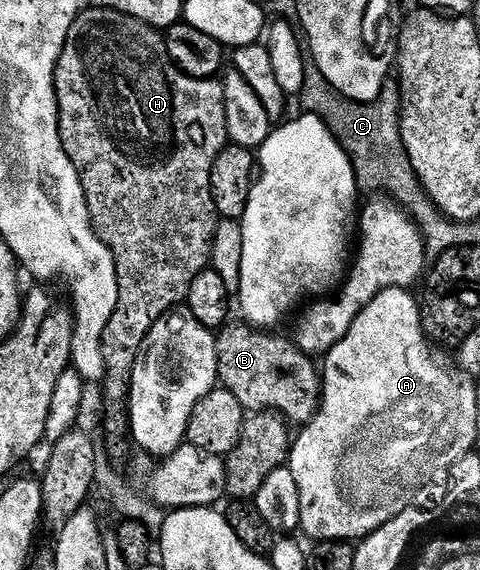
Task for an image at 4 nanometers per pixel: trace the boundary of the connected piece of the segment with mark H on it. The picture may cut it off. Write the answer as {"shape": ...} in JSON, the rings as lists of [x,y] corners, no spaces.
{"shape":[[[124,17],[116,26],[106,26],[101,37],[86,42],[81,49],[75,39],[69,40],[65,44],[56,65],[56,102],[60,112],[58,121],[60,141],[64,144],[64,150],[70,163],[74,163],[82,185],[88,185],[94,191],[94,193],[84,193],[84,198],[90,199],[88,213],[94,213],[96,221],[98,221],[98,223],[93,223],[92,227],[98,227],[96,233],[98,239],[102,239],[102,243],[108,245],[110,255],[116,264],[118,299],[110,319],[106,319],[106,327],[100,336],[102,359],[104,360],[102,386],[104,385],[106,400],[123,402],[128,396],[128,384],[148,336],[148,328],[161,315],[183,302],[186,291],[190,287],[190,279],[194,279],[194,275],[198,275],[198,271],[202,271],[209,264],[212,255],[212,236],[216,230],[218,214],[214,207],[214,199],[210,195],[210,167],[216,156],[224,150],[228,141],[226,111],[224,110],[224,86],[219,80],[211,77],[191,77],[183,73],[168,57],[159,28],[147,25],[144,21],[137,21],[135,17]]]}

